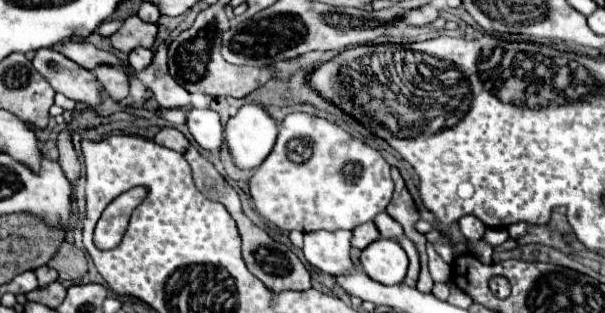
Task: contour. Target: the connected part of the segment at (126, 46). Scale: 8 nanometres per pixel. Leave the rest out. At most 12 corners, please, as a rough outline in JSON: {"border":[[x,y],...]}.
{"border":[[131,16],[111,36],[121,52],[153,48],[157,26]]}

